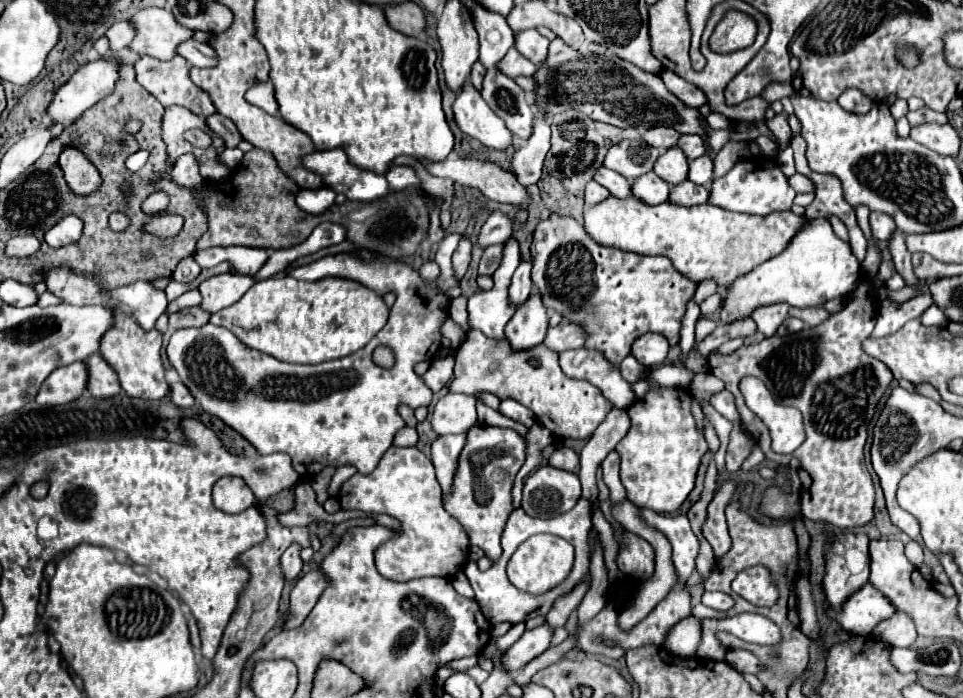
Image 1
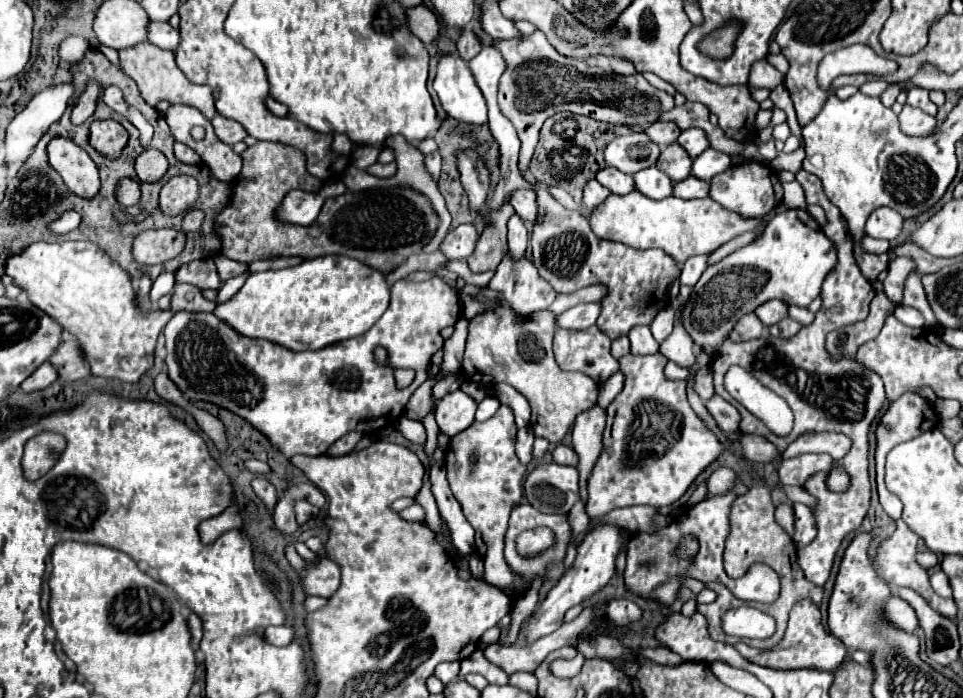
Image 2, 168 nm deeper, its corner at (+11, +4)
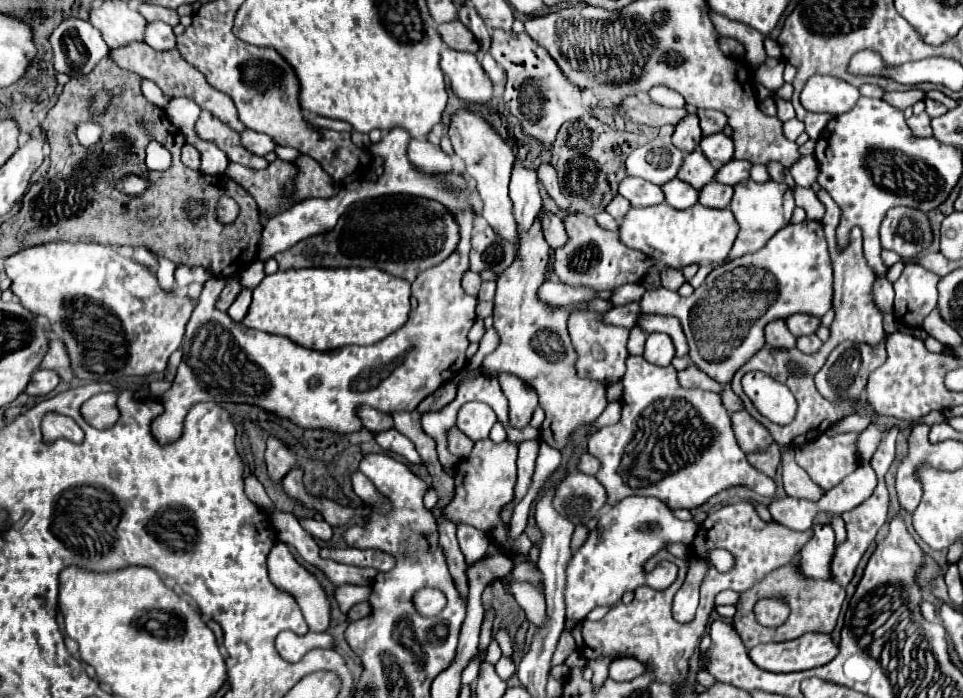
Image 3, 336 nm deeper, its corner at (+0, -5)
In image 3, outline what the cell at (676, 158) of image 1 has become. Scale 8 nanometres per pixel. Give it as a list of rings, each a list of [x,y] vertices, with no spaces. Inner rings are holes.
[[[700,150],[686,154],[686,158],[682,162],[682,170],[678,170],[678,178],[688,182],[690,186],[694,186],[696,190],[706,186],[714,178],[714,174],[716,174],[714,166],[706,160],[704,154],[700,154]]]

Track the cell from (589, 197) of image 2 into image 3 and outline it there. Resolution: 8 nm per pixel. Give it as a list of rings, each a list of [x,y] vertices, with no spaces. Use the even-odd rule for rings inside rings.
[[[618,194],[618,196],[606,206],[606,212],[608,212],[614,220],[622,220],[624,214],[628,212],[628,208],[630,208],[630,202]]]

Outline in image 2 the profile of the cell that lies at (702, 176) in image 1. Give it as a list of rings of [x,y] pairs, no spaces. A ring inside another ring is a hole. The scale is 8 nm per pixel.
[[[707,149],[693,159],[693,175],[703,181],[711,181],[715,175],[723,173],[723,169],[729,167],[731,167],[731,157],[715,149]]]

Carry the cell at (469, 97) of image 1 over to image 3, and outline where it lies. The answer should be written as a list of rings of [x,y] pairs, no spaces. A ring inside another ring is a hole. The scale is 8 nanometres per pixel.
[[[442,50],[440,66],[450,78],[452,92],[466,104],[486,104],[492,98],[492,82],[482,70],[476,54]]]

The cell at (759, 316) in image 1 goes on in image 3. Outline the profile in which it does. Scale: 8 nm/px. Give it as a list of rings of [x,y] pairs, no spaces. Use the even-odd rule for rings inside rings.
[[[792,314],[792,316],[784,318],[784,322],[794,336],[804,336],[804,334],[814,334],[816,332],[816,328],[820,324],[820,318],[806,316],[806,314]]]

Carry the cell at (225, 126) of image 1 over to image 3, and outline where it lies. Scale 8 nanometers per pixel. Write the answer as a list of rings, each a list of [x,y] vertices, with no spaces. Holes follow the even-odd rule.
[[[254,130],[240,132],[240,140],[242,140],[242,146],[246,146],[246,150],[250,150],[256,156],[264,156],[276,148],[276,144],[272,142],[270,136],[254,132]]]

